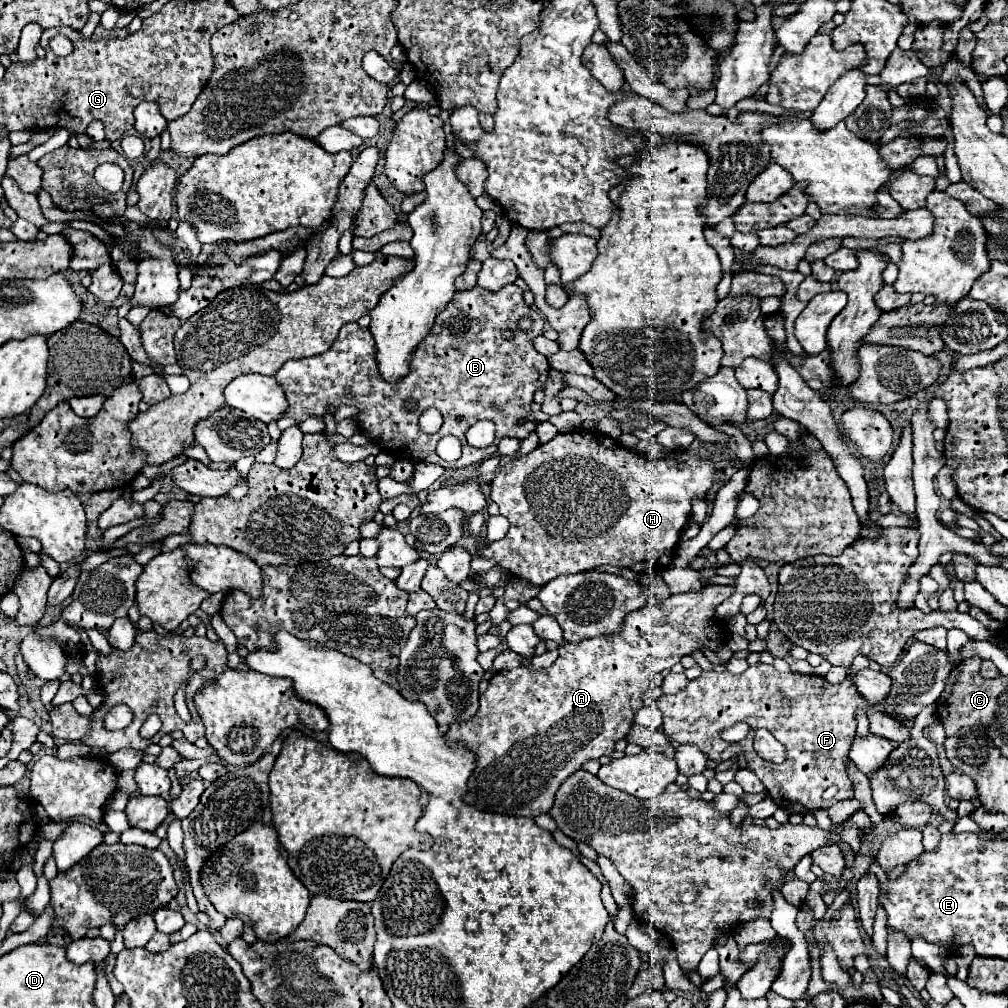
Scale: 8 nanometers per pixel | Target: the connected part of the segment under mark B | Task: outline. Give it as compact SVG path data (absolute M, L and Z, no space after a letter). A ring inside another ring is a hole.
M476 284L470 290L456 292L440 316L436 316L432 332L428 332L416 346L416 352L412 352L408 376L396 384L388 384L378 374L372 334L356 322L348 322L340 328L340 334L328 352L290 360L274 378L284 388L288 400L284 416L304 422L306 418L328 414L332 406L356 406L358 416L354 420L358 422L360 432L394 460L430 462L456 470L492 456L502 436L526 438L536 430L538 422L526 418L532 414L530 404L534 392L544 388L550 372L546 356L538 354L532 346L534 336L540 336L542 328L544 318L524 302L522 288L506 284L500 292L484 292L484 288ZM520 316L532 318L528 334L518 330ZM504 330L510 330L514 338L504 338ZM410 400L416 404L412 410L408 408ZM426 406L436 406L444 416L444 424L436 434L424 434L418 428L418 416ZM492 406L498 406L500 412L494 412ZM458 416L462 416L460 422L456 420ZM478 420L492 420L496 424L496 438L488 448L474 448L466 442L466 430ZM448 434L456 436L462 444L462 456L456 462L446 462L436 454L436 444Z

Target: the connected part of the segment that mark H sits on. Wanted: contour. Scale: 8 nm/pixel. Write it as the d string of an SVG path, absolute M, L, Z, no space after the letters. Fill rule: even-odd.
M578 430L578 432L566 432L566 434L558 434L556 438L552 438L546 444L540 444L536 450L532 450L530 454L510 460L502 466L502 470L496 474L496 478L490 482L490 498L500 506L500 514L506 516L510 520L510 530L506 532L506 536L498 542L490 542L484 544L484 550L480 550L482 556L486 558L494 558L496 564L500 564L502 568L510 570L514 576L524 578L536 586L544 586L546 582L550 582L556 576L562 574L576 574L576 572L586 572L592 570L594 566L600 564L610 564L610 566L620 566L620 568L630 568L634 572L644 572L644 562L660 562L660 566L668 566L674 554L674 546L680 540L680 530L682 526L688 522L688 512L690 512L690 504L694 498L706 498L708 490L714 484L714 472L716 466L712 460L704 460L696 454L692 454L690 450L684 452L668 452L662 460L646 460L644 456L620 446L616 440L592 432L592 430Z

